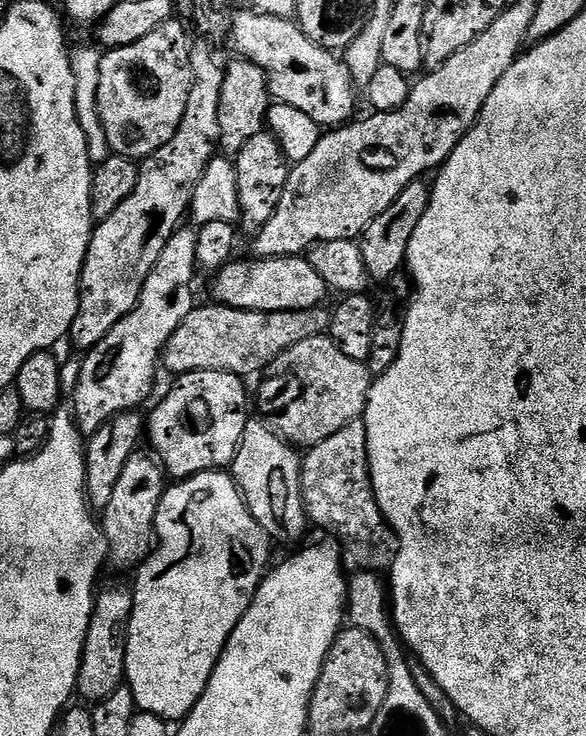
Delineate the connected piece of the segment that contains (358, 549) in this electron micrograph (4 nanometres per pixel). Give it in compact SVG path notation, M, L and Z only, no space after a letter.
M363 419L342 426L338 434L330 434L326 442L318 442L303 453L300 466L300 493L304 499L307 519L310 518L318 527L325 528L330 535L345 540L345 544L342 544L342 564L349 573L353 574L361 569L380 570L383 564L385 567L389 563L390 529L380 513L380 507L372 489L372 476L368 472L366 426Z

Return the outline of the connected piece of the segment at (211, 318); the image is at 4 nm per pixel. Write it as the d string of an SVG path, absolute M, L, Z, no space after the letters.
M215 302L209 308L193 307L186 318L174 330L174 334L164 347L162 364L166 369L183 374L185 372L229 372L241 378L249 378L263 373L271 366L274 358L306 338L314 338L327 333L332 321L331 311L327 307L310 310L290 310L289 312L255 312L225 308Z

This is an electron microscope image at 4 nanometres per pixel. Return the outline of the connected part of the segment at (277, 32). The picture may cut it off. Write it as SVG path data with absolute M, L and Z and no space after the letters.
M251 10L237 11L232 17L230 44L236 47L237 57L254 62L254 66L264 71L273 101L302 110L321 129L341 127L357 115L358 92L348 77L347 68L335 51L328 51L312 42L295 19Z

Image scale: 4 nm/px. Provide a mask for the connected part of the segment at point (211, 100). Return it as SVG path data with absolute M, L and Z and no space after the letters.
M193 47L191 49L190 98L186 98L186 114L182 114L182 122L178 126L174 138L170 138L170 142L166 142L166 146L159 148L154 155L139 165L138 182L134 186L130 198L126 198L126 202L122 202L122 206L118 206L118 210L114 210L114 214L110 214L110 218L99 221L92 229L90 246L86 250L86 258L80 275L78 314L74 318L70 333L70 341L72 340L73 346L80 351L80 354L86 354L91 348L98 346L98 342L102 342L102 338L106 338L106 334L110 334L110 330L114 330L114 326L118 326L118 322L122 322L122 318L126 318L126 314L130 314L130 310L134 310L134 306L140 301L142 286L146 282L150 270L154 270L154 262L158 262L158 254L162 254L162 250L166 250L166 242L170 242L176 229L181 227L183 220L180 219L183 216L185 219L186 213L191 209L192 195L206 166L212 157L217 155L220 138L218 98L222 98L224 68L212 57L211 50L213 51L213 49L208 48Z

